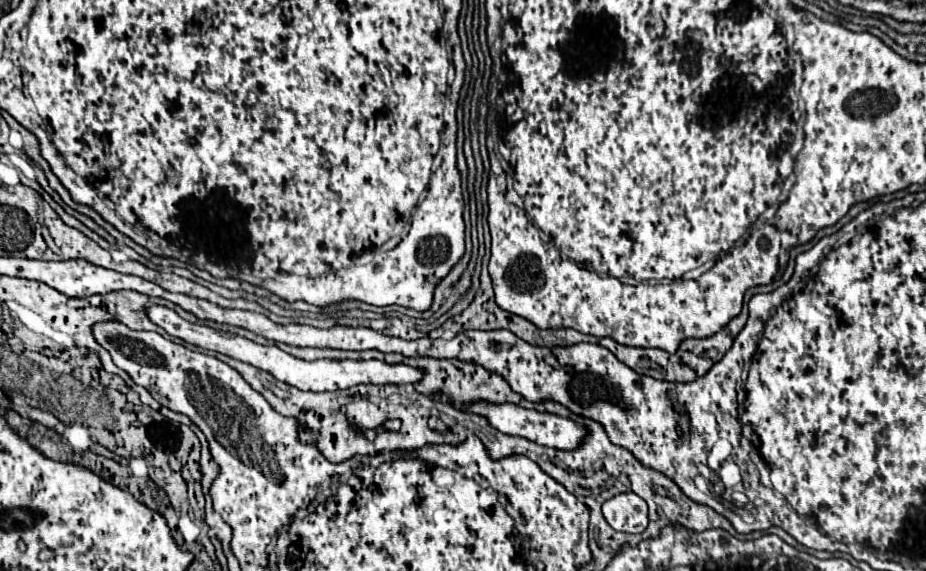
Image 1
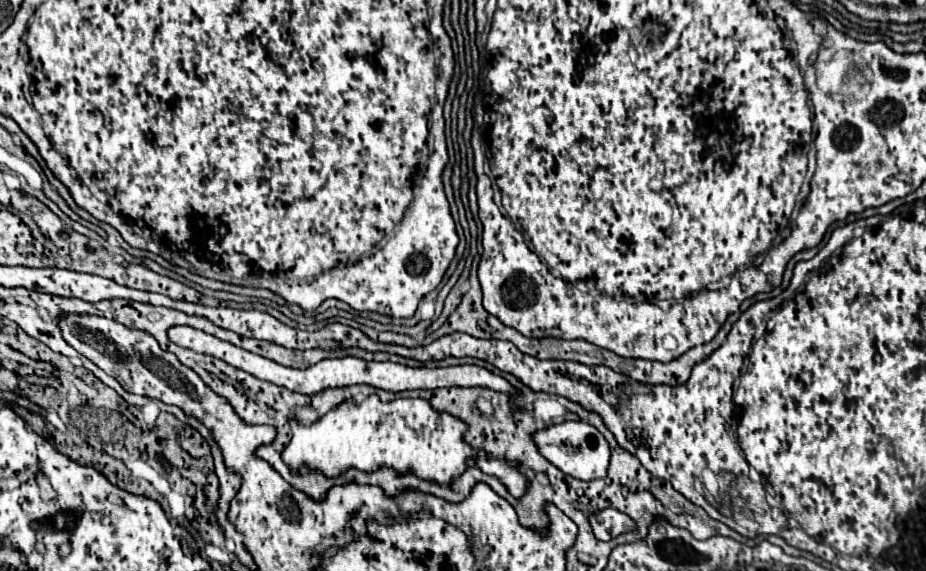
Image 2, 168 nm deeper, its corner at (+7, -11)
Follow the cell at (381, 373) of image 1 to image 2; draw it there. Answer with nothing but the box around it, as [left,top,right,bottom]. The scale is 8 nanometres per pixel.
[168,325,514,397]

